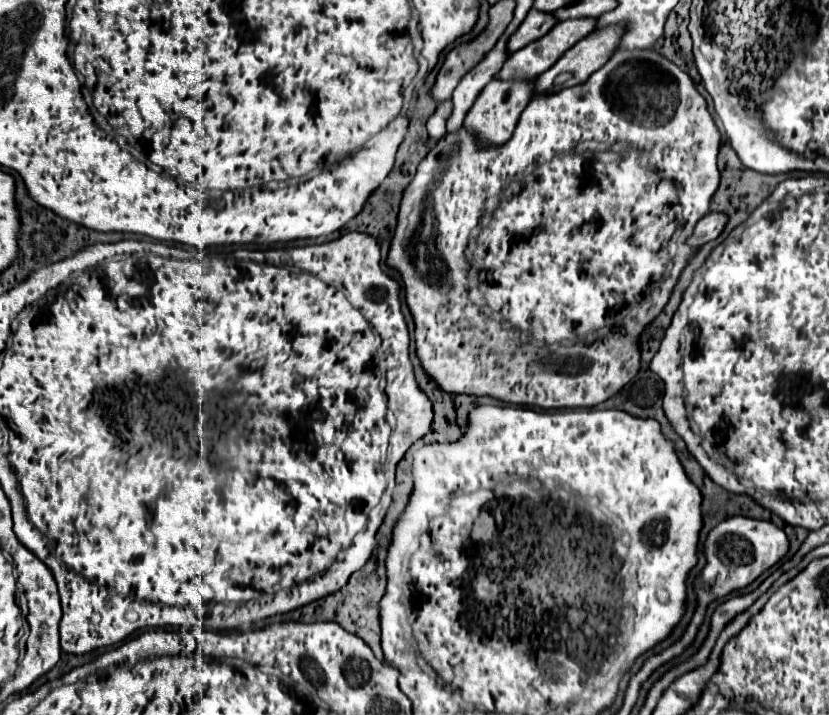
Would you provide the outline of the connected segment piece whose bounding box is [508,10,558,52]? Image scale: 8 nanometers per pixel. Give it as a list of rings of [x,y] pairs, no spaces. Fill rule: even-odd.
[[[530,10],[526,20],[520,24],[520,28],[516,30],[516,34],[510,38],[508,42],[508,50],[510,52],[518,52],[520,48],[528,46],[530,42],[542,38],[544,34],[548,34],[552,30],[552,26],[556,26],[556,18],[550,12],[540,12],[540,10]]]

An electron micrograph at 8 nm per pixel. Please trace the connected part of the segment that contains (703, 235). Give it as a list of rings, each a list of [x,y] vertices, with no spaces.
[[[710,212],[710,214],[706,214],[706,216],[696,224],[696,230],[694,230],[694,234],[688,238],[688,244],[700,248],[700,246],[704,246],[706,242],[718,238],[720,232],[724,230],[726,222],[728,222],[728,216],[726,216],[726,214],[720,214],[720,212]]]

